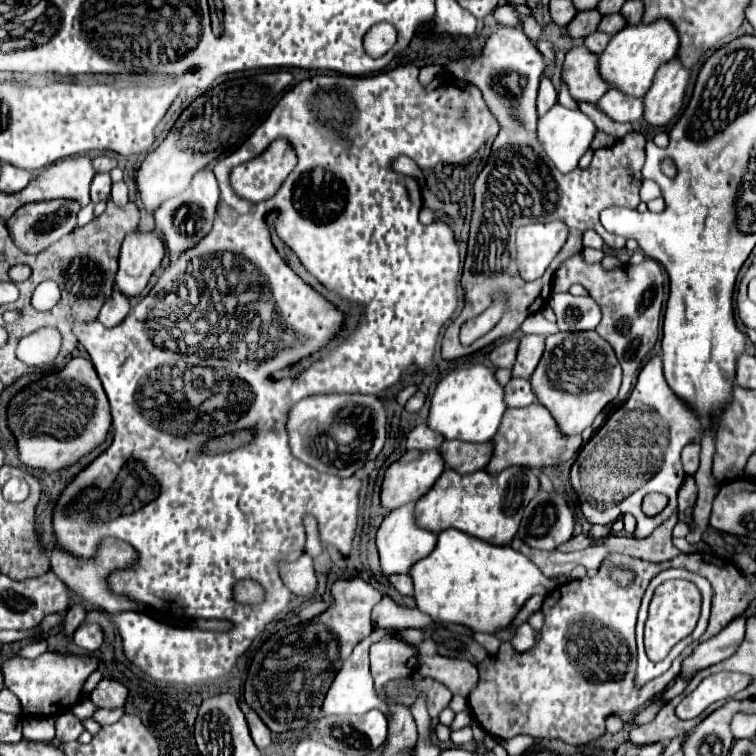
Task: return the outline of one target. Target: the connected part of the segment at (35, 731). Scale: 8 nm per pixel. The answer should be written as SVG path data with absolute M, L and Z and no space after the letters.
M35 717L25 721L23 737L31 741L53 741L55 739L55 719L53 717Z

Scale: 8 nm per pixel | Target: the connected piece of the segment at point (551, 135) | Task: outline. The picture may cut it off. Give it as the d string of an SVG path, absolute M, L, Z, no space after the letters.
M559 103L553 105L547 115L539 117L539 141L541 141L543 149L547 151L549 159L555 163L555 167L561 173L569 173L569 171L573 171L577 167L581 155L589 149L595 133L597 133L597 127L585 113L567 109L567 107L559 105Z

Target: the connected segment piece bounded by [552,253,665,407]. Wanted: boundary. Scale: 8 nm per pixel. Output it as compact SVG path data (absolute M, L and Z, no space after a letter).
M581 253L565 259L555 271L552 292L568 292L573 283L583 285L589 295L601 305L603 319L597 325L597 333L611 343L617 353L617 359L623 367L623 385L617 399L611 407L617 407L627 401L631 389L637 383L637 375L659 339L659 319L663 307L663 271L655 259L645 257L639 265L621 265L617 269L605 269L601 263L587 263Z

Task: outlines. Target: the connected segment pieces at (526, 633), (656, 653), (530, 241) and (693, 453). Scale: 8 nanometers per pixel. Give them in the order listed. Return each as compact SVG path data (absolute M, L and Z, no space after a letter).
M523 623L523 625L517 627L517 631L509 639L509 643L511 643L511 647L517 653L525 653L527 649L531 649L535 645L535 631L531 633L531 625L529 623Z
M667 581L663 583L649 605L649 617L645 623L645 651L651 661L663 661L669 651L687 635L693 633L701 609L701 595L689 581Z
M561 221L551 223L531 223L517 229L517 263L521 263L521 277L523 279L537 279L543 275L547 265L559 253L567 239L567 227Z
M691 443L691 445L687 445L687 447L683 449L683 453L681 453L683 469L685 469L687 475L695 475L695 471L699 469L699 449L701 449L699 445Z

